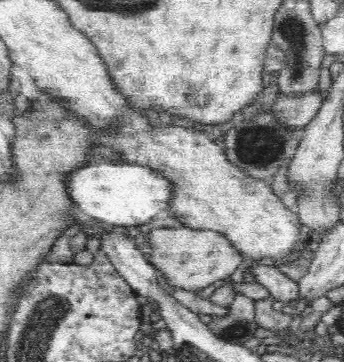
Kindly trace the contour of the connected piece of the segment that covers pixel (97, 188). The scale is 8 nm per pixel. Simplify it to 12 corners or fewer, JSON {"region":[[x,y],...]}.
{"region":[[91,159],[64,179],[86,218],[138,226],[169,210],[161,172]]}

